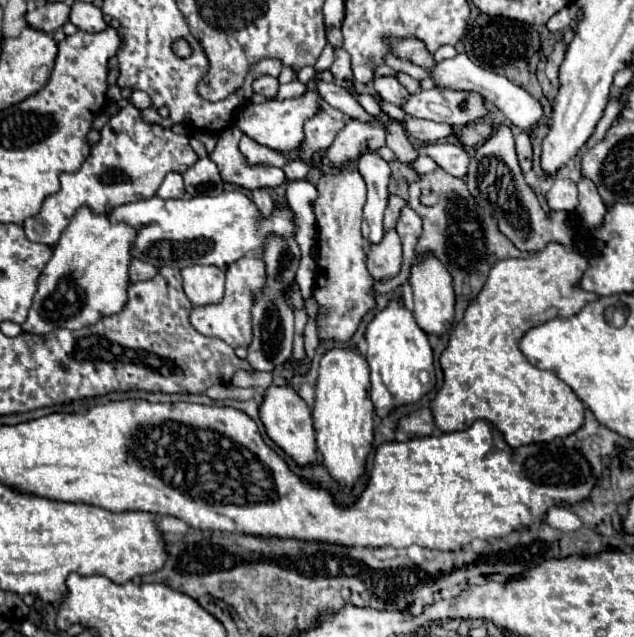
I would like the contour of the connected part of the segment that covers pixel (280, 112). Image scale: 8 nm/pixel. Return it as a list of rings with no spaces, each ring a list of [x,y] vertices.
[[[327,41],[323,53],[319,55],[317,63],[315,63],[315,77],[307,83],[307,91],[297,97],[297,99],[285,99],[285,101],[277,101],[277,99],[271,99],[271,101],[265,101],[261,105],[255,105],[255,103],[249,103],[245,105],[243,109],[243,117],[239,115],[237,117],[237,127],[247,133],[251,139],[255,139],[257,143],[269,147],[269,149],[275,149],[275,151],[281,151],[281,153],[289,153],[289,151],[295,151],[301,147],[303,143],[303,125],[307,119],[311,119],[319,107],[321,107],[321,95],[317,91],[317,85],[319,85],[319,75],[323,71],[329,71],[331,67],[331,61],[333,61],[333,45]]]

